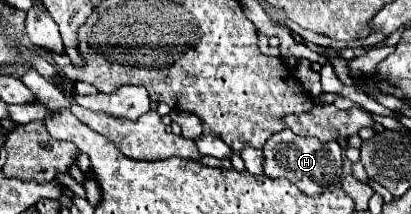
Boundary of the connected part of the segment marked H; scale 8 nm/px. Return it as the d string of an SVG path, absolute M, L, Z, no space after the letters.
M285 128L285 130L273 134L265 142L263 154L265 154L265 174L269 178L287 178L307 196L315 196L325 190L333 190L337 186L341 186L343 150L337 142L319 144L319 140L315 140L315 138L301 138Z

